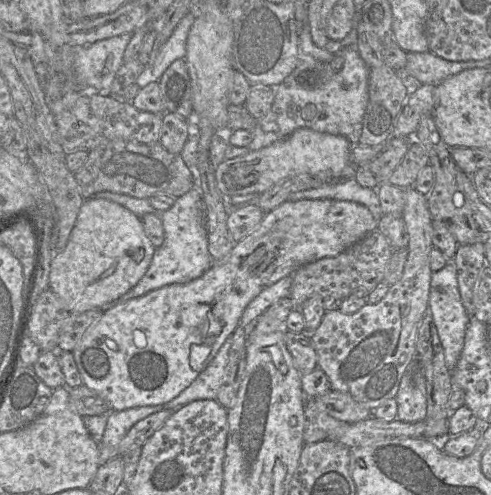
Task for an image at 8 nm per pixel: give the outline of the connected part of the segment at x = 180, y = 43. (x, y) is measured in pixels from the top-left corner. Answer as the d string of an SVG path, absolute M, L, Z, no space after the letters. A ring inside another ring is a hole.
M196 11L188 12L159 50L152 64L154 80L159 80L173 61L185 58L187 37L195 18Z

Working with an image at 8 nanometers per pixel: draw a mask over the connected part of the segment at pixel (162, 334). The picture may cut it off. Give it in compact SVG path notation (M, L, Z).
M304 199L286 201L274 210L265 214L259 226L249 233L243 240L236 243L230 254L223 261L213 263L199 278L184 284L170 284L147 294L118 303L104 310L99 319L94 321L84 332L73 349L73 357L83 380L83 384L96 391L109 405L111 411L122 411L142 406L166 404L186 389L196 377L208 366L217 352L231 337L239 325L240 318L247 305L265 288L276 283L283 277L292 275L300 267L326 257L335 257L361 240L365 235L376 230L378 223L374 220L369 209L359 203L332 199Z

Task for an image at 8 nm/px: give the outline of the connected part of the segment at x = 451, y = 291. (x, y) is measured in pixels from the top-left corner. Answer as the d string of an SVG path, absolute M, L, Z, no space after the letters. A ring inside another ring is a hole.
M448 262L442 269L432 273L428 307L444 351L445 365L451 371L459 360L464 346L466 328L470 320L470 316L462 304L453 262Z

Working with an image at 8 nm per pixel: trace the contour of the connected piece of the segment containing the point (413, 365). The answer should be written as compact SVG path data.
M415 357L408 365L395 396L397 420L413 423L426 419L426 383Z

